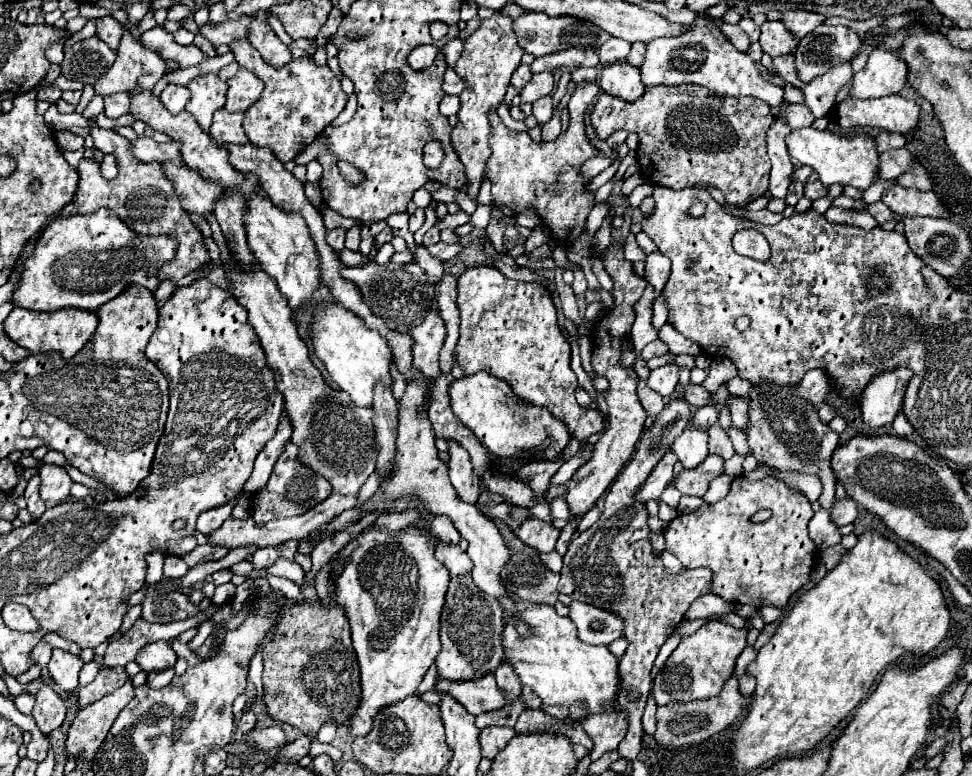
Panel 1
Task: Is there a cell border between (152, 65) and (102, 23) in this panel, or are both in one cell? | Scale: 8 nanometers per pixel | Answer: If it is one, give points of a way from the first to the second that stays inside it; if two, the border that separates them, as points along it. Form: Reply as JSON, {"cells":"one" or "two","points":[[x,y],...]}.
{"cells":"two","points":[[111,16],[112,18],[115,18],[120,24],[122,24],[122,26],[124,26],[123,37],[119,49],[116,53]]}

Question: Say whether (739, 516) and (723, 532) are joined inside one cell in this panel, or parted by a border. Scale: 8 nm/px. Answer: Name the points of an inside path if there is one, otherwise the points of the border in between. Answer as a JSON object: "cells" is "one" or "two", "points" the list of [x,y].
{"cells":"one","points":[[732,525]]}

